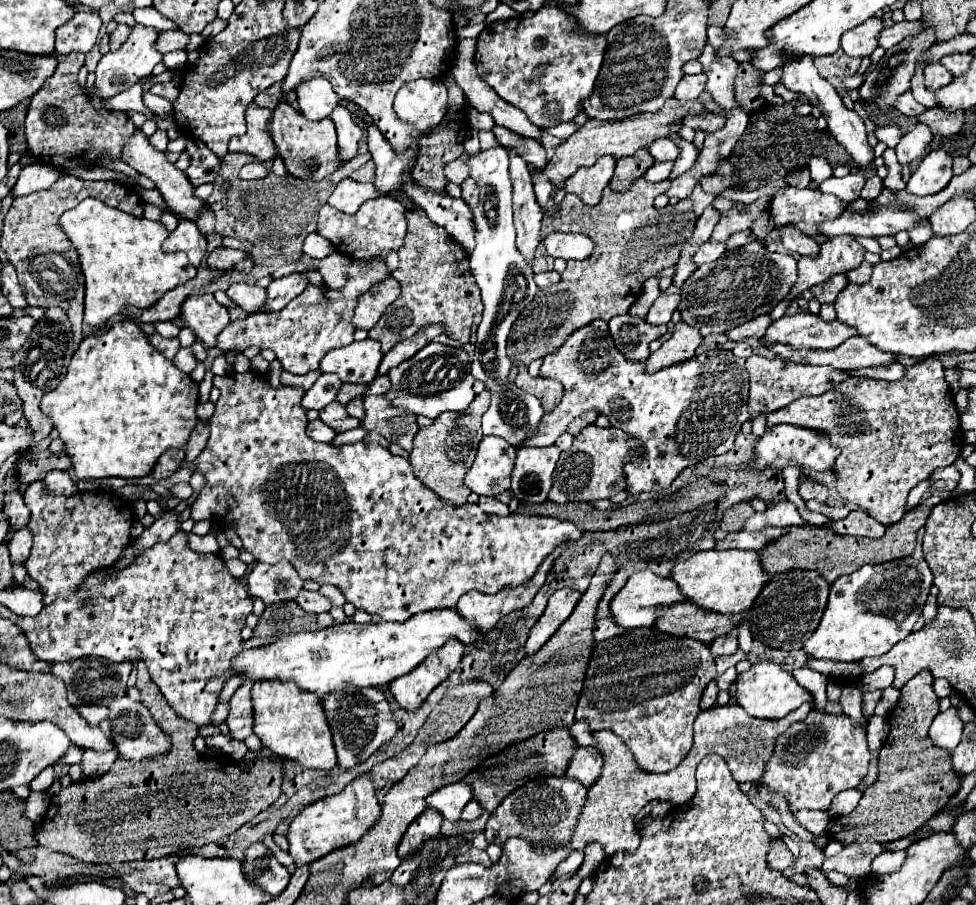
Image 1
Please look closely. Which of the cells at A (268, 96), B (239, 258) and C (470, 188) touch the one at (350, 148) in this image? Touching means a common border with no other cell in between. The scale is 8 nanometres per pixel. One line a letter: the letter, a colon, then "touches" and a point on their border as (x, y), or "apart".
A: apart
B: apart
C: apart

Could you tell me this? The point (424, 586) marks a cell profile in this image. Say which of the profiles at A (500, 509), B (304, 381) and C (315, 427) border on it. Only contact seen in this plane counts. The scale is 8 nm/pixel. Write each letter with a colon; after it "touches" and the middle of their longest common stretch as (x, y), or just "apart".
A: touches (492, 514)
B: touches (293, 385)
C: touches (312, 438)

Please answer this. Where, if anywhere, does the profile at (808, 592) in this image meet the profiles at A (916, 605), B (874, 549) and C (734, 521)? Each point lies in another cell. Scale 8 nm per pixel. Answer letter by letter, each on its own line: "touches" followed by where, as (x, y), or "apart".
A: touches (820, 618)
B: touches (805, 569)
C: apart

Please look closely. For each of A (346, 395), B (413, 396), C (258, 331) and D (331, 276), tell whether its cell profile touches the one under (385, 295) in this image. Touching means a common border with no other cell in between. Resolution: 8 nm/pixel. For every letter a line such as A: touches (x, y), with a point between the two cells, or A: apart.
A: apart
B: apart
C: touches (359, 295)
D: apart

